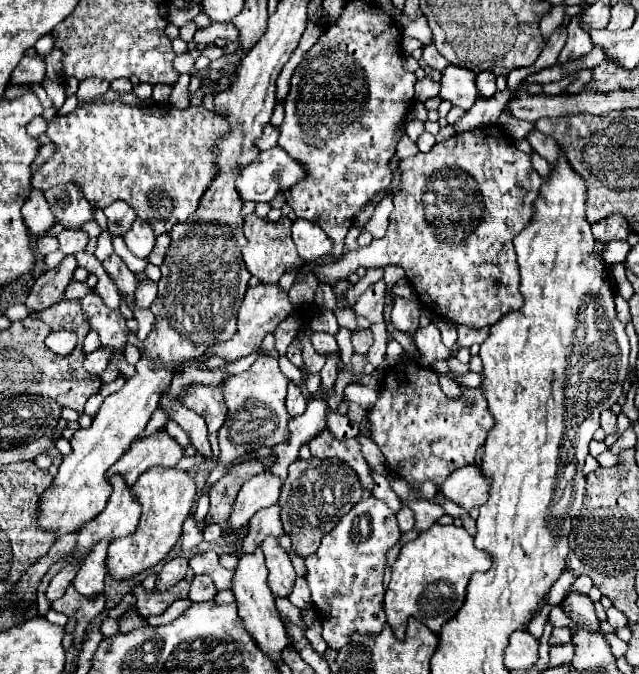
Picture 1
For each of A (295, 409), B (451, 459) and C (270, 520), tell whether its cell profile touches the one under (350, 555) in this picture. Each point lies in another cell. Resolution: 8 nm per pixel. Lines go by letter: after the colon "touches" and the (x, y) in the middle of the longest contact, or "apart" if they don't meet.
A: apart
B: apart
C: apart

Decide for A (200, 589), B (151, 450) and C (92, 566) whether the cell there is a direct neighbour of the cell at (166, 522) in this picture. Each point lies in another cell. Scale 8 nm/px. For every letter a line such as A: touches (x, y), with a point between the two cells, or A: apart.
A: apart
B: touches (151, 468)
C: touches (106, 557)

